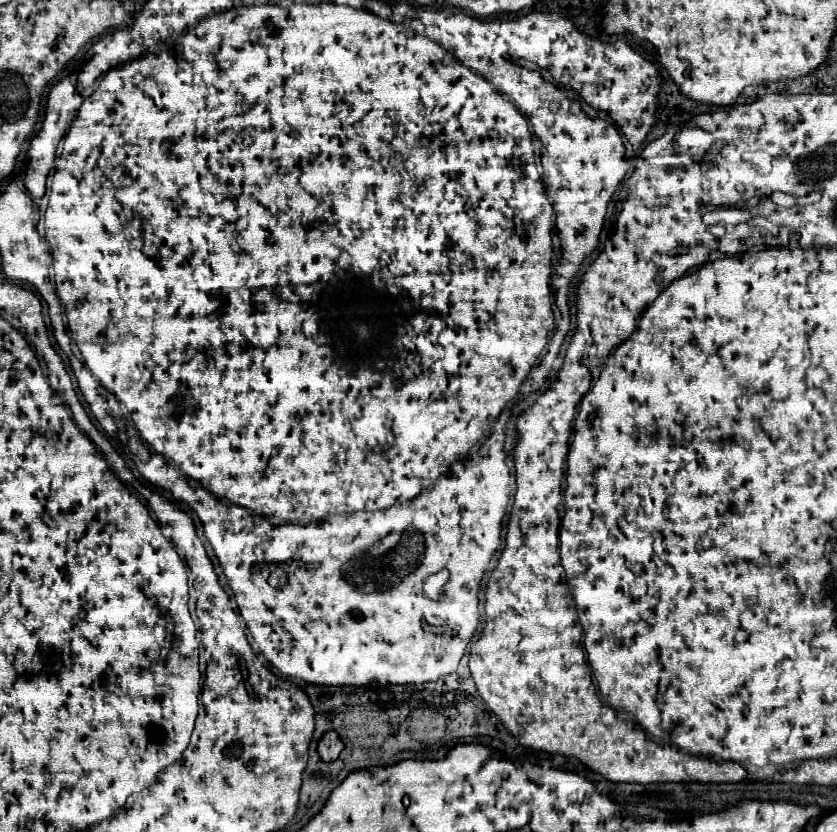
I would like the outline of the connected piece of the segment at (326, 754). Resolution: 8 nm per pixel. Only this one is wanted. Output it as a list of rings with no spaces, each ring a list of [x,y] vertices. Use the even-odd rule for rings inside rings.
[[[329,731],[321,737],[317,751],[323,761],[335,761],[339,757],[339,753],[343,751],[343,741],[339,739],[339,735],[335,731]]]

